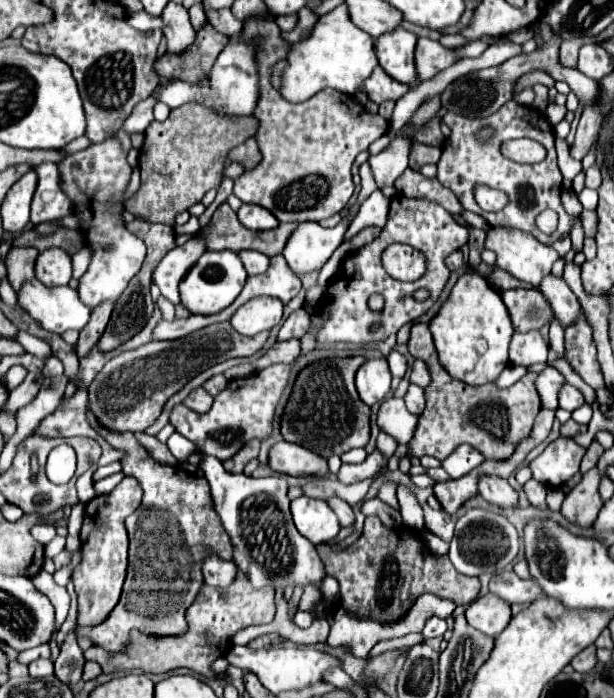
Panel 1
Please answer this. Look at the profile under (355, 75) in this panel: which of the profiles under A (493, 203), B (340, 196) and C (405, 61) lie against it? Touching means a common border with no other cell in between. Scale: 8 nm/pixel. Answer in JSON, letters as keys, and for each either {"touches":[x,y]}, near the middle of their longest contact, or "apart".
{"A":"apart","B":{"touches":[313,94]},"C":{"touches":[375,52]}}

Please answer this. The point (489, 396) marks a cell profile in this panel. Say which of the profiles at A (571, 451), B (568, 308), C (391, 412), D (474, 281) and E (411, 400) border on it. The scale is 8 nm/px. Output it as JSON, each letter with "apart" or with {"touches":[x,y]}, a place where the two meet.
{"A":"apart","B":"apart","C":{"touches":[413,430]},"D":{"touches":[445,368]},"E":{"touches":[424,403]}}

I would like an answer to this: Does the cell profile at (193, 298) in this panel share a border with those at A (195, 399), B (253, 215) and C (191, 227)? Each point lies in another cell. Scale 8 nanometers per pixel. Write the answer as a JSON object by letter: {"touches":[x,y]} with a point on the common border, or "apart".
{"A":"apart","B":"apart","C":"apart"}

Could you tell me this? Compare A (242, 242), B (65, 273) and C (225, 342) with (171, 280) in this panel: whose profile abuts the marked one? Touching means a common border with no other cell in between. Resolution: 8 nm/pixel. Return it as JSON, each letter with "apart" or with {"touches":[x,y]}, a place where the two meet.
{"A":{"touches":[203,240]},"B":"apart","C":"apart"}

